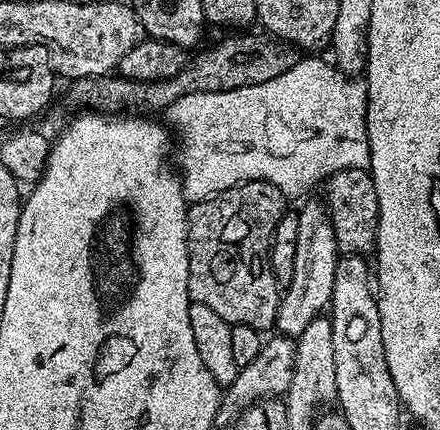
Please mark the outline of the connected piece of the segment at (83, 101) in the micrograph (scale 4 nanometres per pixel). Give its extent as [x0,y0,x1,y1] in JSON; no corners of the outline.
[68,32,299,116]

